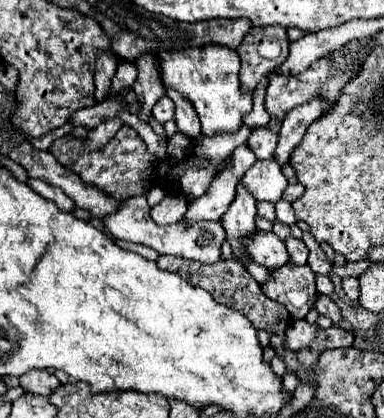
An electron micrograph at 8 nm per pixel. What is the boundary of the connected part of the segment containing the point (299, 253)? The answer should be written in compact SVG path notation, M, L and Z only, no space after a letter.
M289 237L285 241L287 245L287 253L289 253L289 261L295 263L295 265L305 265L307 263L307 257L309 257L309 249L305 247L305 243L301 239L295 239L295 237Z

